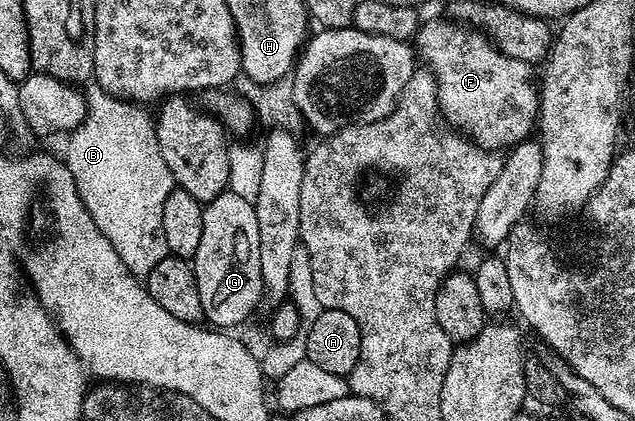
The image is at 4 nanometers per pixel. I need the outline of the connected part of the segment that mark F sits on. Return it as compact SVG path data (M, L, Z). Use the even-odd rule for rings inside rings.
M443 16L432 22L424 21L413 39L413 46L418 57L427 61L424 62L426 69L430 70L437 84L439 109L454 129L470 138L475 145L496 152L506 151L532 137L539 121L541 90L536 83L535 86L531 83L532 67L528 63L502 54L486 34Z

